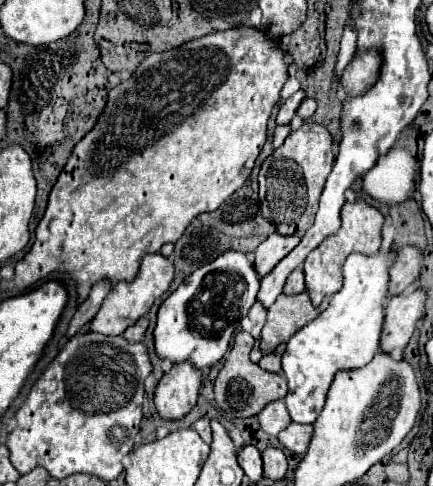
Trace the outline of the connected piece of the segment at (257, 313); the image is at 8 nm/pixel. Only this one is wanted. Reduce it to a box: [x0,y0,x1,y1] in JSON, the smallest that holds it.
[249,302,267,338]

